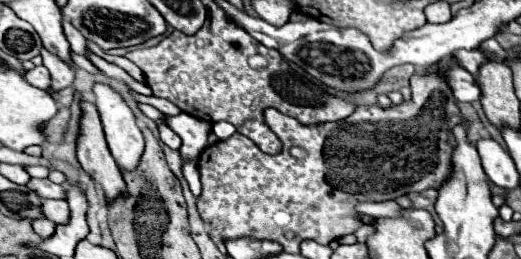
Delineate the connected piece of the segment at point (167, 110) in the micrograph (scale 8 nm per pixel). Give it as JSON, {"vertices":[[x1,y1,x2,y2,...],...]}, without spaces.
{"vertices":[[131,90,131,94,137,102,152,105,165,115,178,115,181,113,181,110,177,106,171,106,171,102,166,99,158,98,155,96,144,96,133,90]]}

